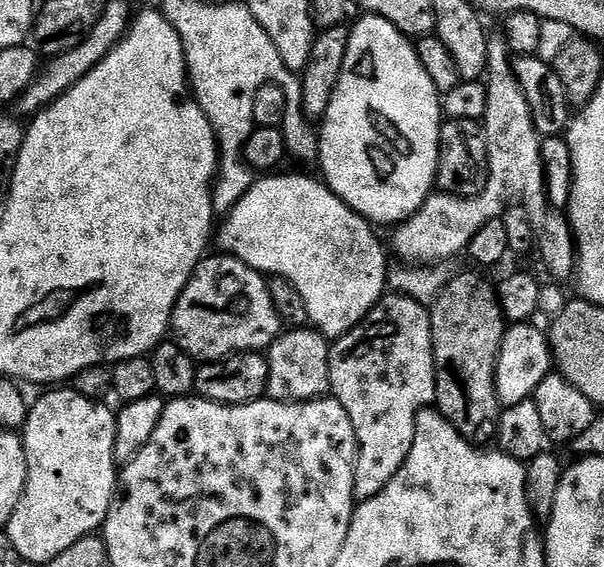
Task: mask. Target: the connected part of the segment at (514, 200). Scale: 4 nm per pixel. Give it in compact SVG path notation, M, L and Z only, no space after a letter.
M493 33L487 45L487 113L483 120L485 140L489 150L489 180L481 195L470 199L457 198L454 195L430 194L425 204L405 223L398 223L392 228L393 251L402 259L402 264L410 268L430 268L434 265L445 265L457 254L468 252L471 237L487 225L487 221L500 219L511 207L521 207L527 213L535 232L535 247L541 250L541 259L545 267L557 279L572 280L577 267L577 244L573 241L573 231L569 228L569 220L560 211L553 210L549 199L545 196L545 166L541 157L542 136L538 135L533 118L530 115L526 98L519 89L517 79L513 76L513 59L504 34Z

